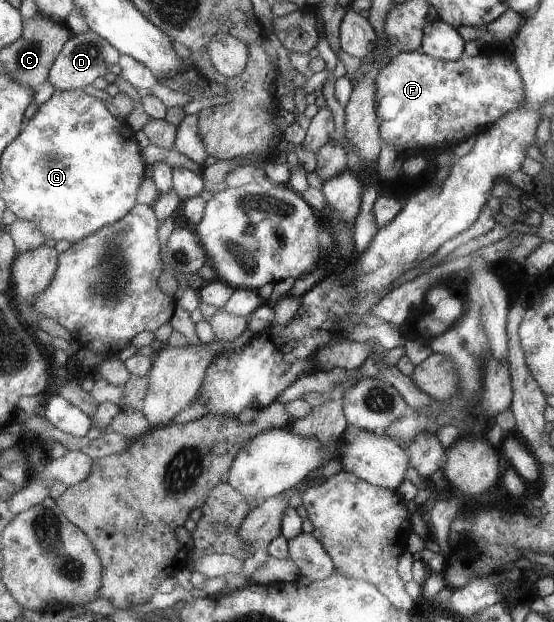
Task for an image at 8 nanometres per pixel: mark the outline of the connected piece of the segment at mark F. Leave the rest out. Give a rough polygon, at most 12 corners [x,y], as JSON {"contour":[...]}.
{"contour":[[395,52],[382,139],[433,156],[526,100],[515,56]]}

